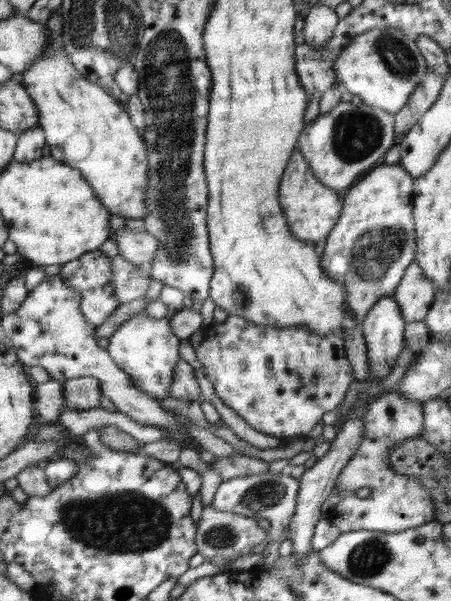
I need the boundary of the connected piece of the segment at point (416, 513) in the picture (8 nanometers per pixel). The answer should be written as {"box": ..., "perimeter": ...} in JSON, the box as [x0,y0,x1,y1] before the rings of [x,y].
{"box":[326,390,435,533],"perimeter":[[[390,390],[368,404],[352,408],[364,416],[363,436],[353,458],[342,467],[336,480],[335,490],[340,502],[326,516],[342,533],[356,530],[399,532],[435,518],[433,501],[425,486],[415,476],[391,470],[388,464],[388,454],[399,441],[419,437],[424,425],[422,404]]]}

